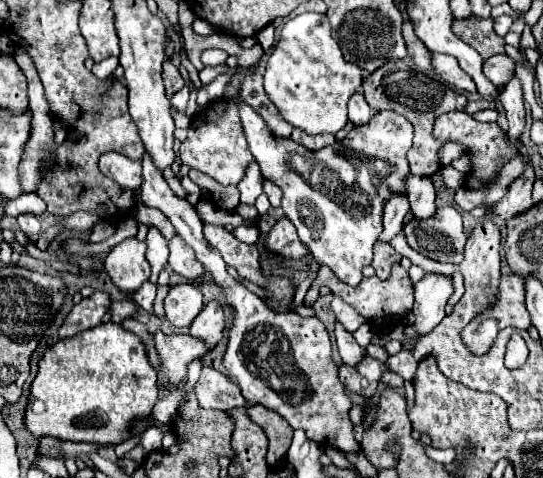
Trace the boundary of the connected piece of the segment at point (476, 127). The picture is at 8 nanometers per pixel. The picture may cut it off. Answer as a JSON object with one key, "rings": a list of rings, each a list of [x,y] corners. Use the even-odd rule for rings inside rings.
{"rings":[[[466,112],[442,114],[438,118],[438,122],[434,124],[434,136],[438,140],[454,140],[454,142],[464,144],[468,148],[468,154],[472,156],[472,168],[466,174],[464,188],[470,188],[470,190],[484,188],[496,176],[496,172],[500,168],[494,166],[494,162],[498,162],[498,158],[510,160],[510,158],[516,156],[516,154],[510,154],[510,146],[506,146],[506,132],[500,128],[498,122],[478,122]]]}

